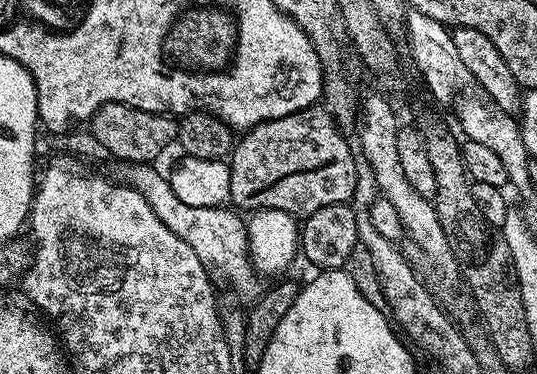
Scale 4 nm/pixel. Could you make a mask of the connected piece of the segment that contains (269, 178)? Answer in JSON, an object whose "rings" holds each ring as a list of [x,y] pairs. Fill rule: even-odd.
{"rings":[[[320,104],[252,127],[241,137],[244,138],[241,142],[239,139],[233,145],[230,153],[231,205],[241,211],[248,210],[247,212],[277,210],[291,214],[297,220],[303,220],[318,212],[318,208],[326,208],[339,202],[351,203],[352,194],[354,198],[358,190],[356,158],[339,129],[343,130],[332,117],[332,111]]]}

